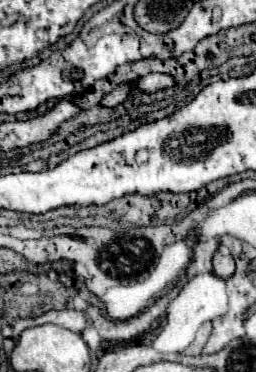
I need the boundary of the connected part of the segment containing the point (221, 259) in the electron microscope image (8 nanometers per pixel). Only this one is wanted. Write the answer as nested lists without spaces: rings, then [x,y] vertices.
[[[217,251],[215,257],[213,257],[213,271],[215,271],[215,275],[221,277],[221,279],[231,277],[231,275],[235,273],[235,261],[233,261],[233,257],[231,257],[231,255],[221,255],[221,253]]]

